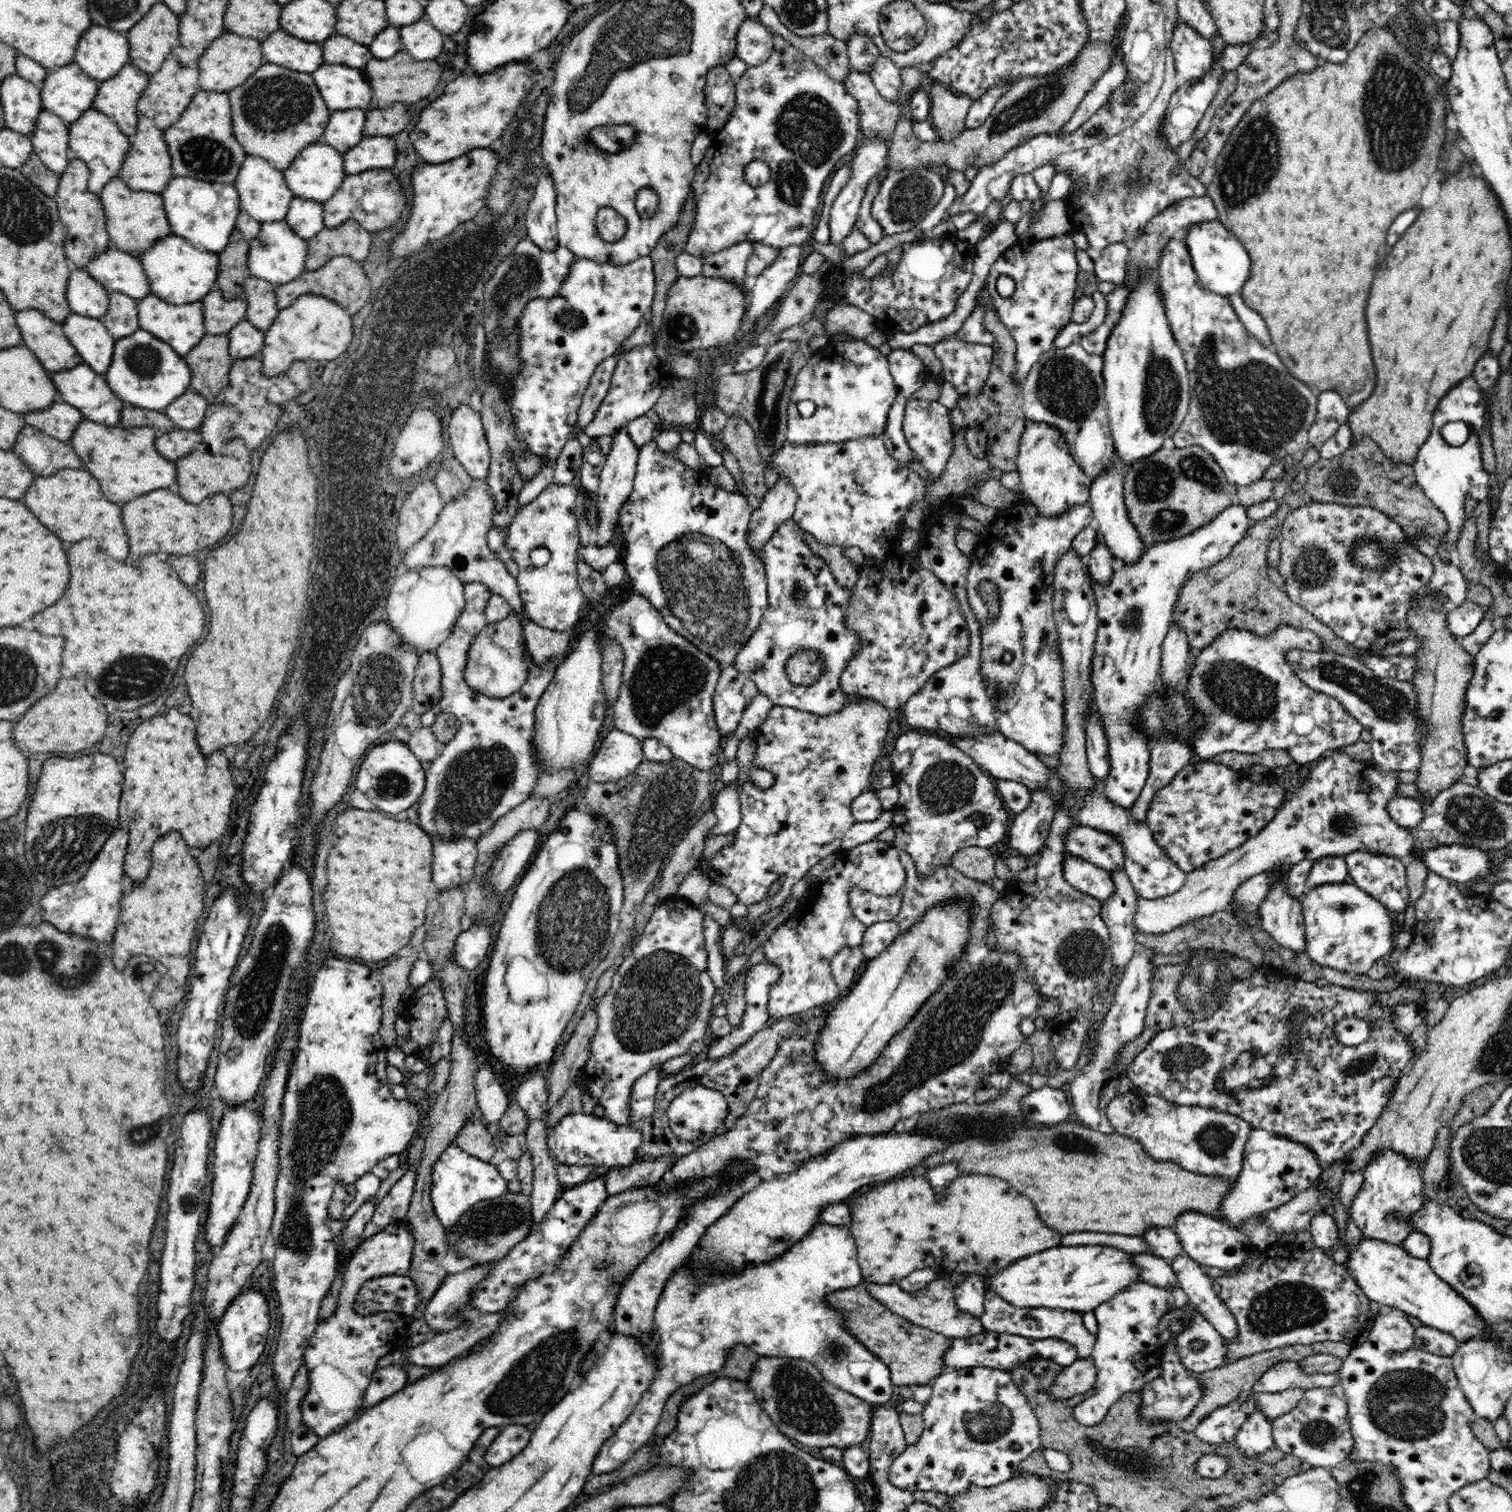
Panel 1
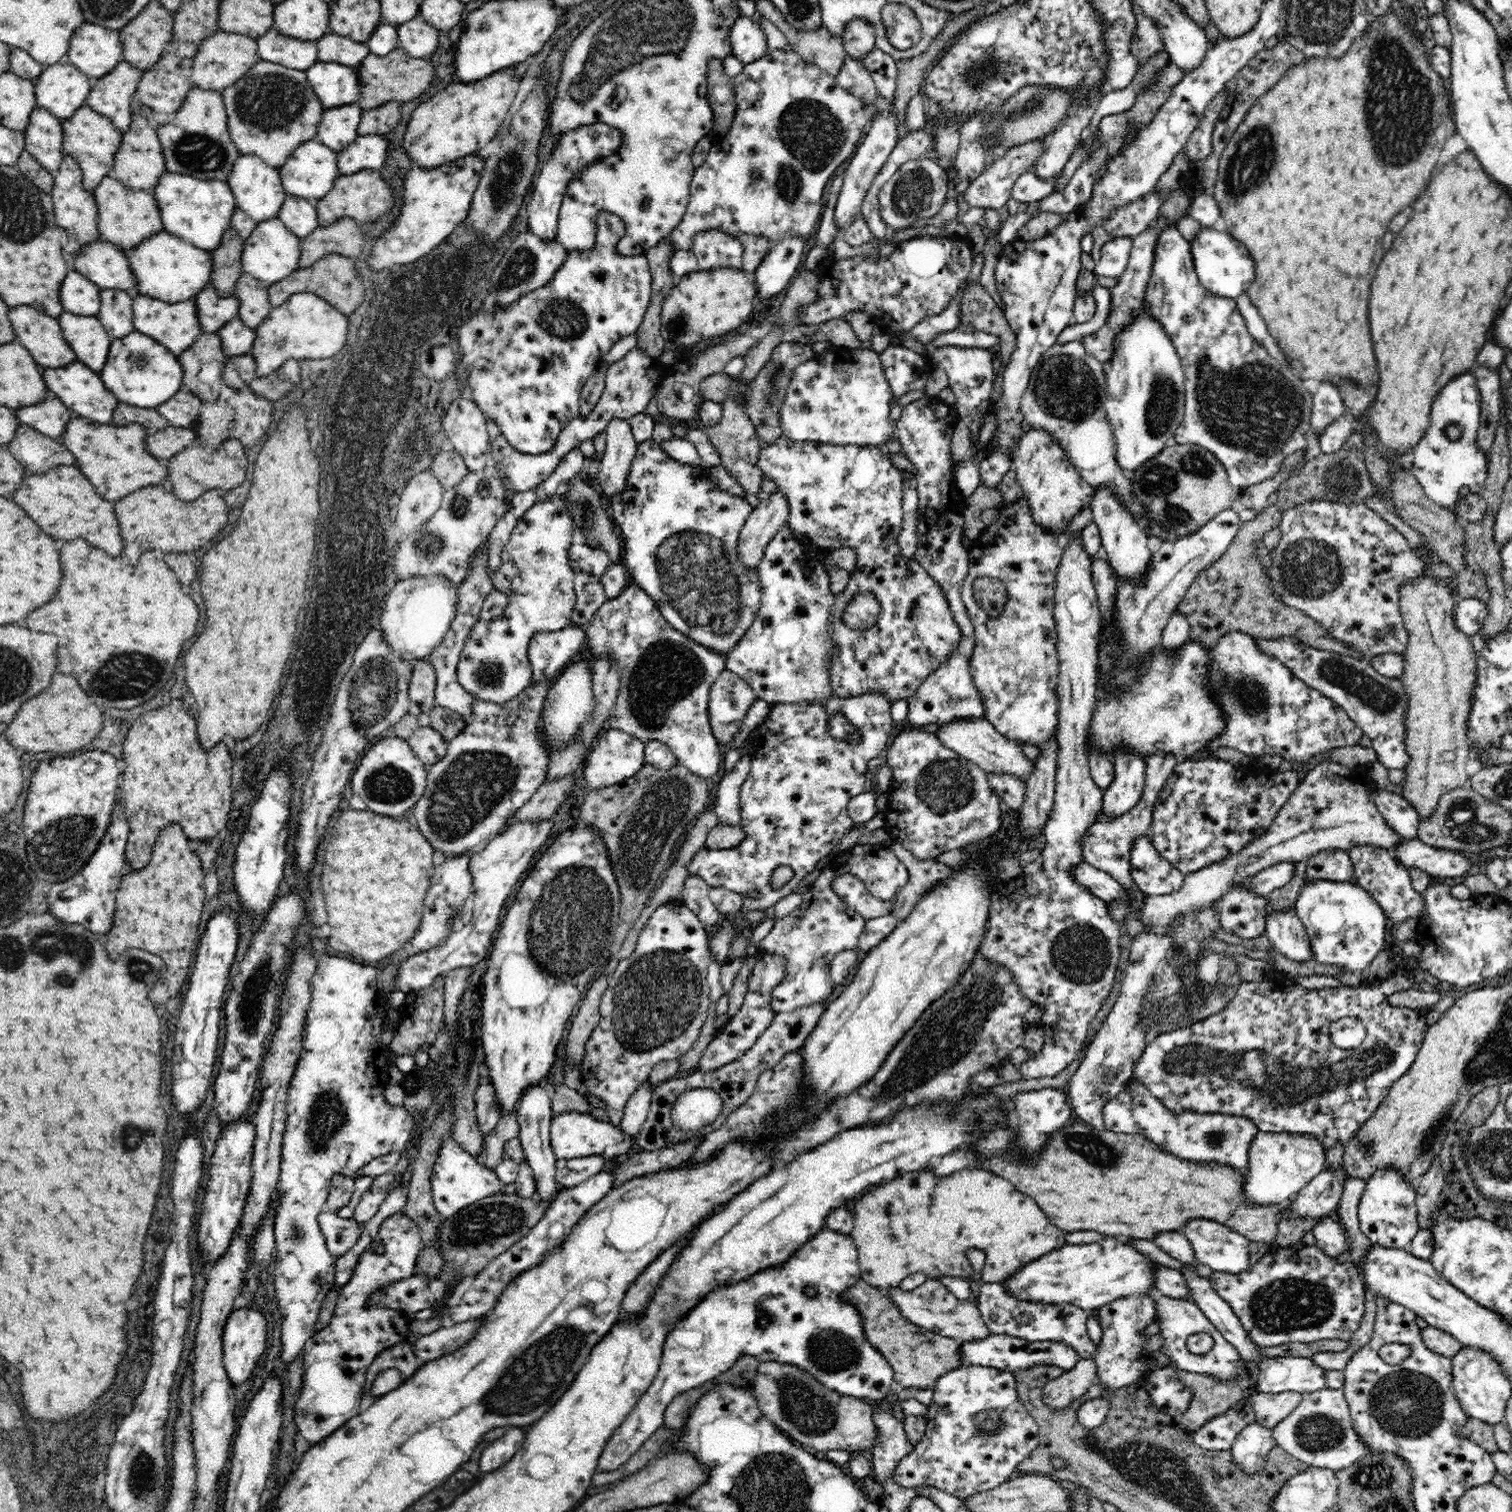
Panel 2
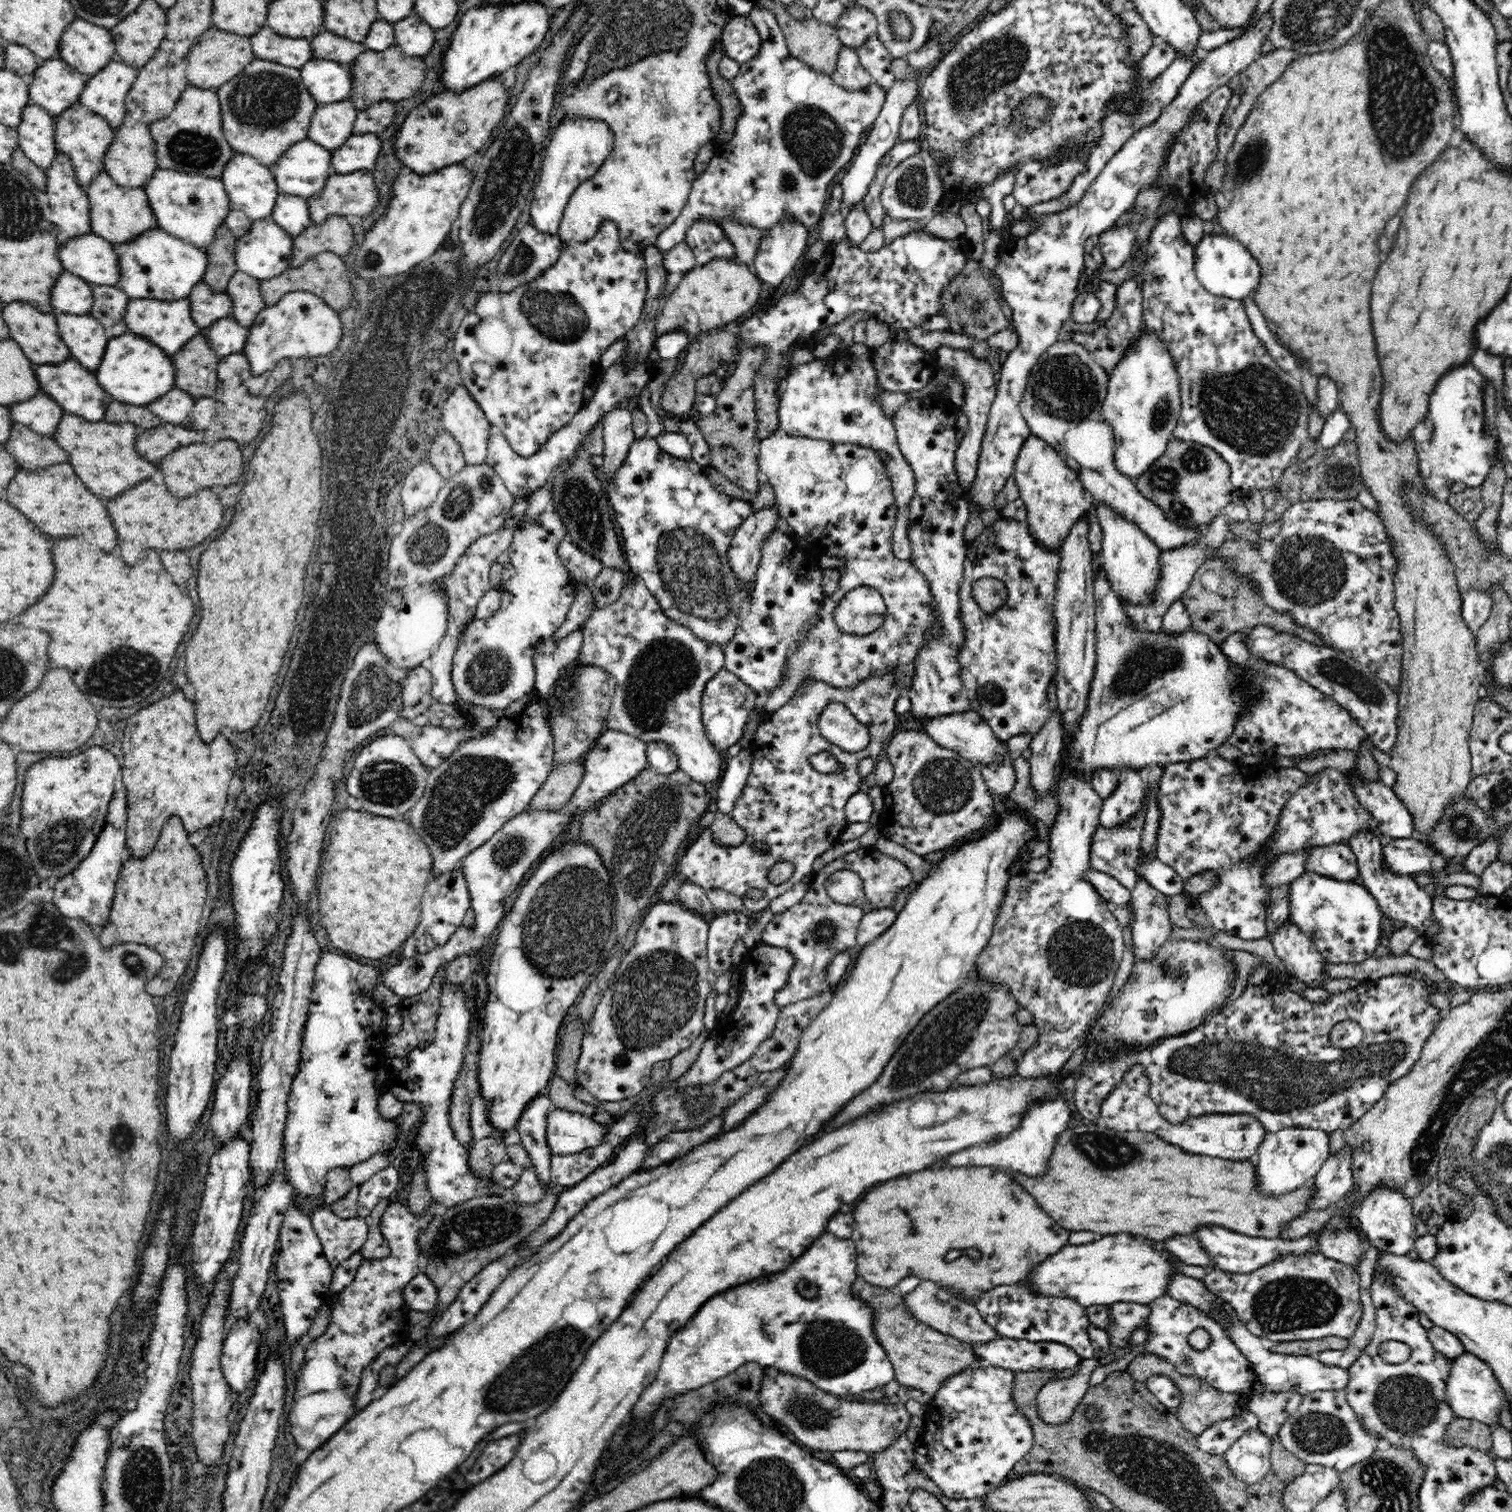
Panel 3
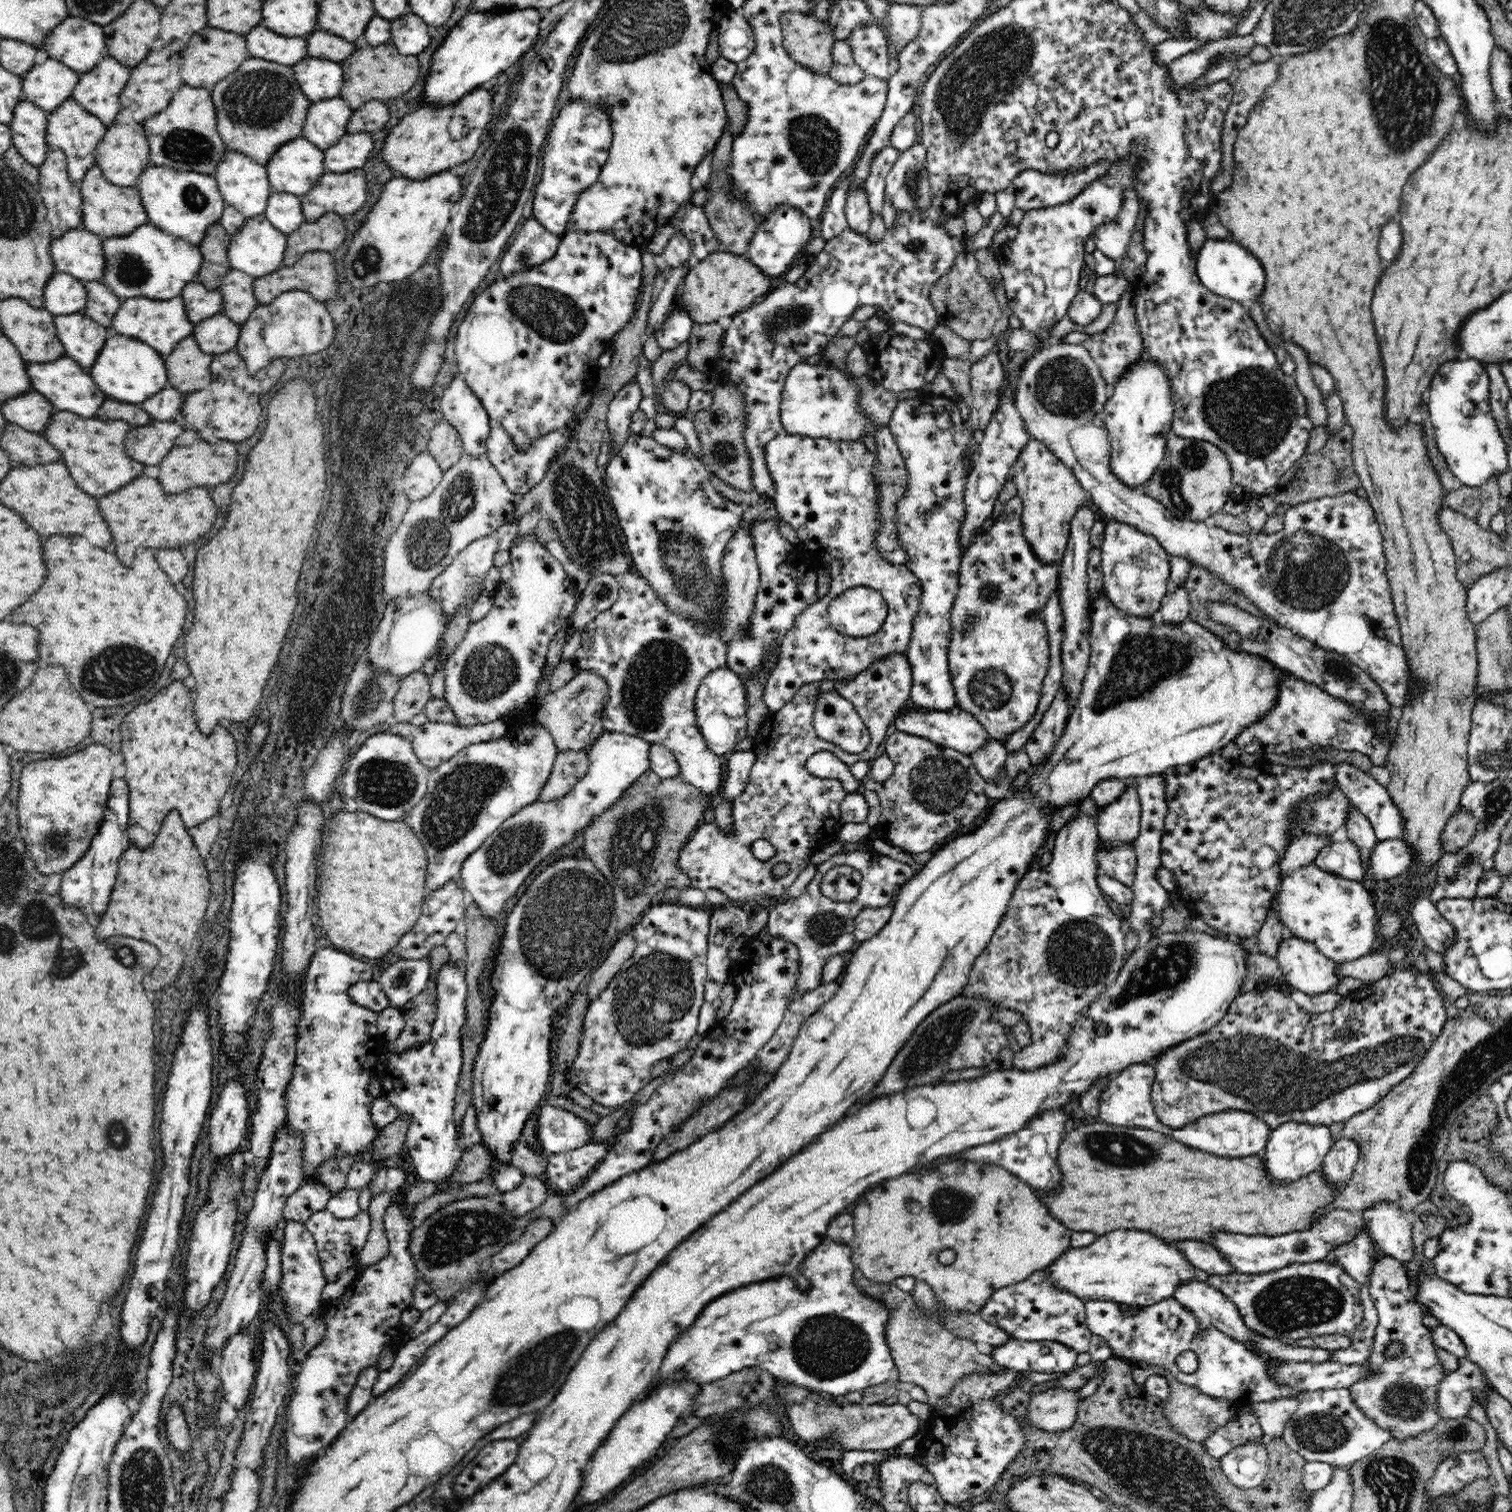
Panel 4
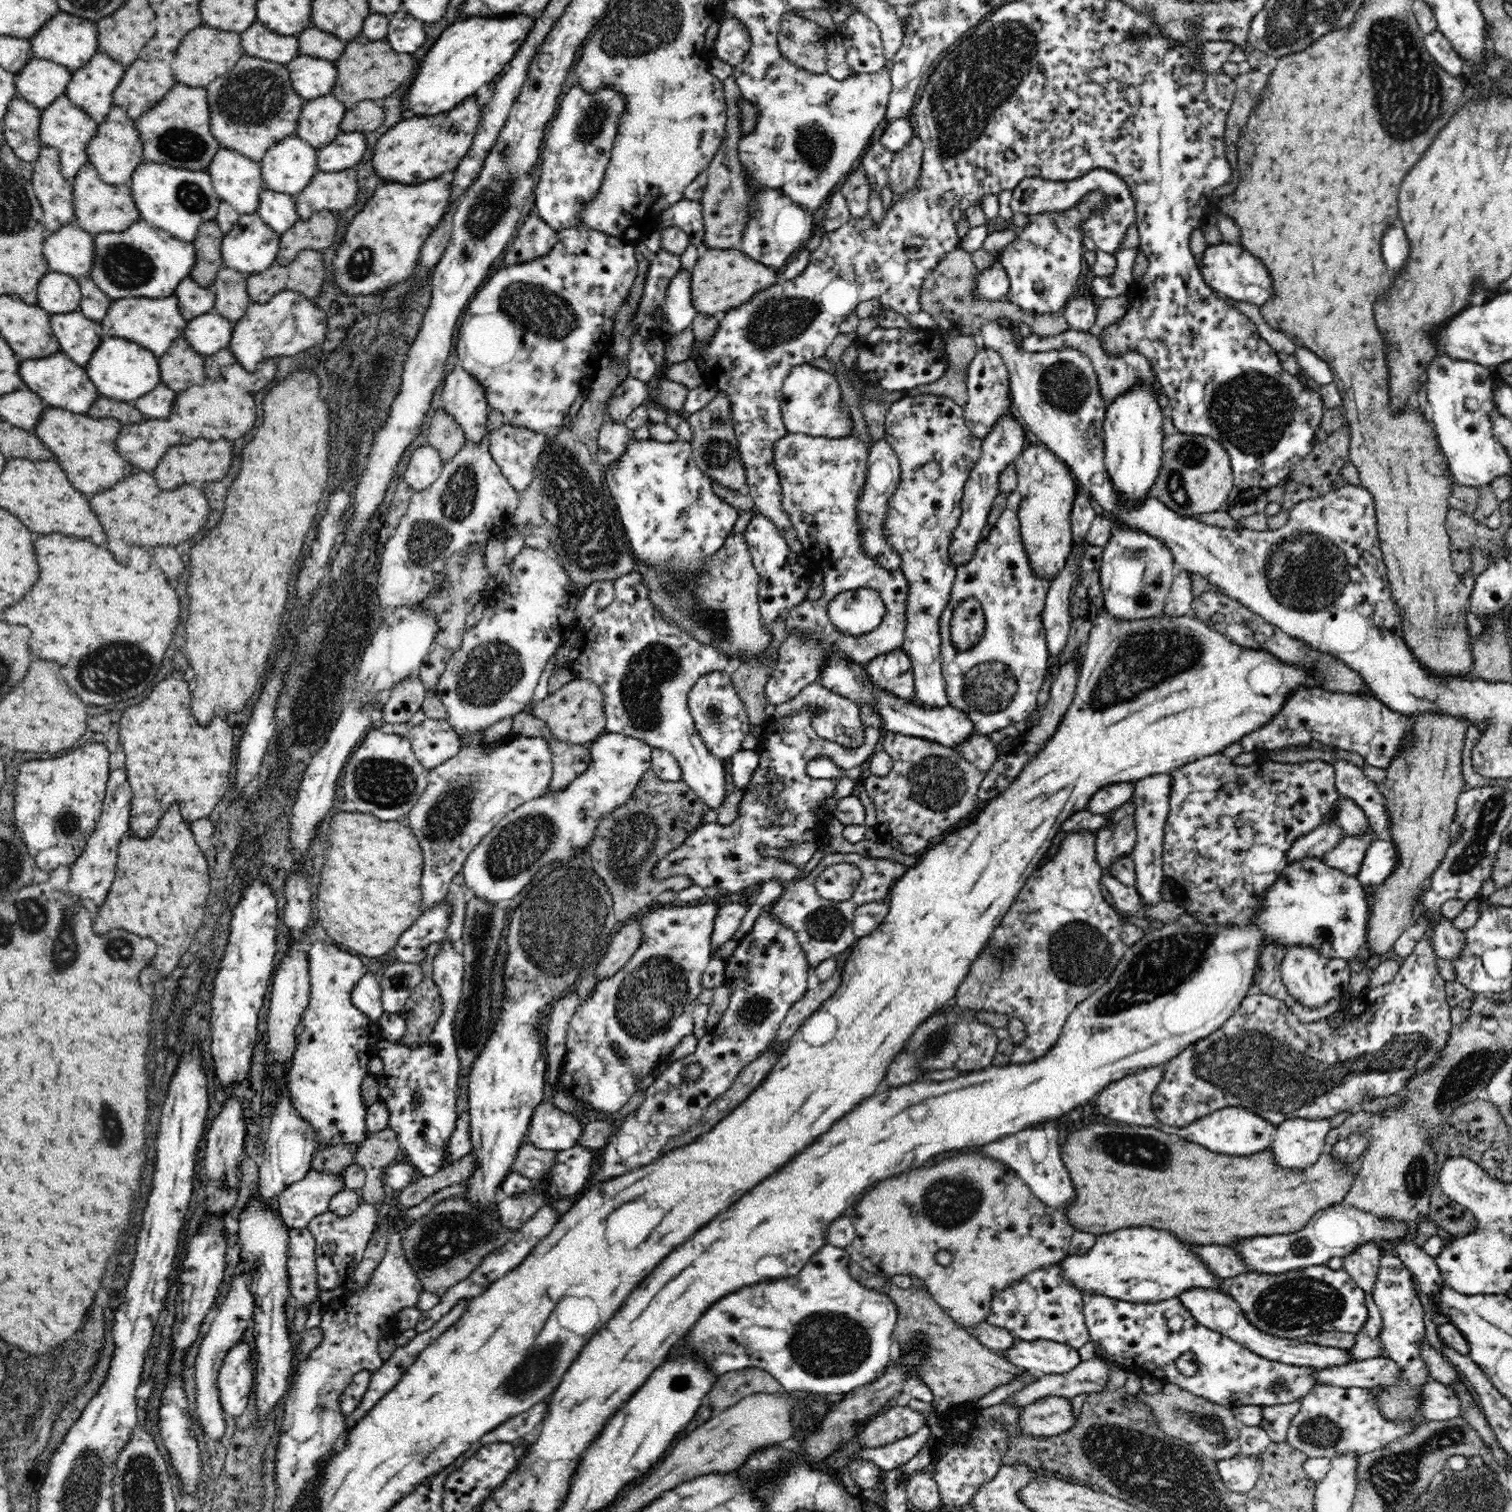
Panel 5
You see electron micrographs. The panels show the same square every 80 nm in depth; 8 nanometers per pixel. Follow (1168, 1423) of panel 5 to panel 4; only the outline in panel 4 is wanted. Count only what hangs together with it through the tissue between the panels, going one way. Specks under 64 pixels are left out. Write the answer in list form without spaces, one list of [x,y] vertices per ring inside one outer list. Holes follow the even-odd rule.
[[[1137,1363],[1131,1365],[1133,1380],[1136,1384],[1143,1385],[1148,1376],[1160,1375],[1167,1379],[1170,1386],[1171,1398],[1168,1401],[1162,1401],[1164,1406],[1164,1415],[1166,1419],[1171,1422],[1175,1432],[1182,1434],[1185,1438],[1193,1442],[1200,1443],[1205,1441],[1214,1430],[1222,1428],[1228,1424],[1228,1420],[1238,1413],[1238,1406],[1233,1405],[1228,1400],[1221,1400],[1220,1398],[1213,1398],[1203,1394],[1198,1388],[1186,1386],[1179,1382],[1170,1371],[1156,1365],[1148,1365],[1147,1363]]]

